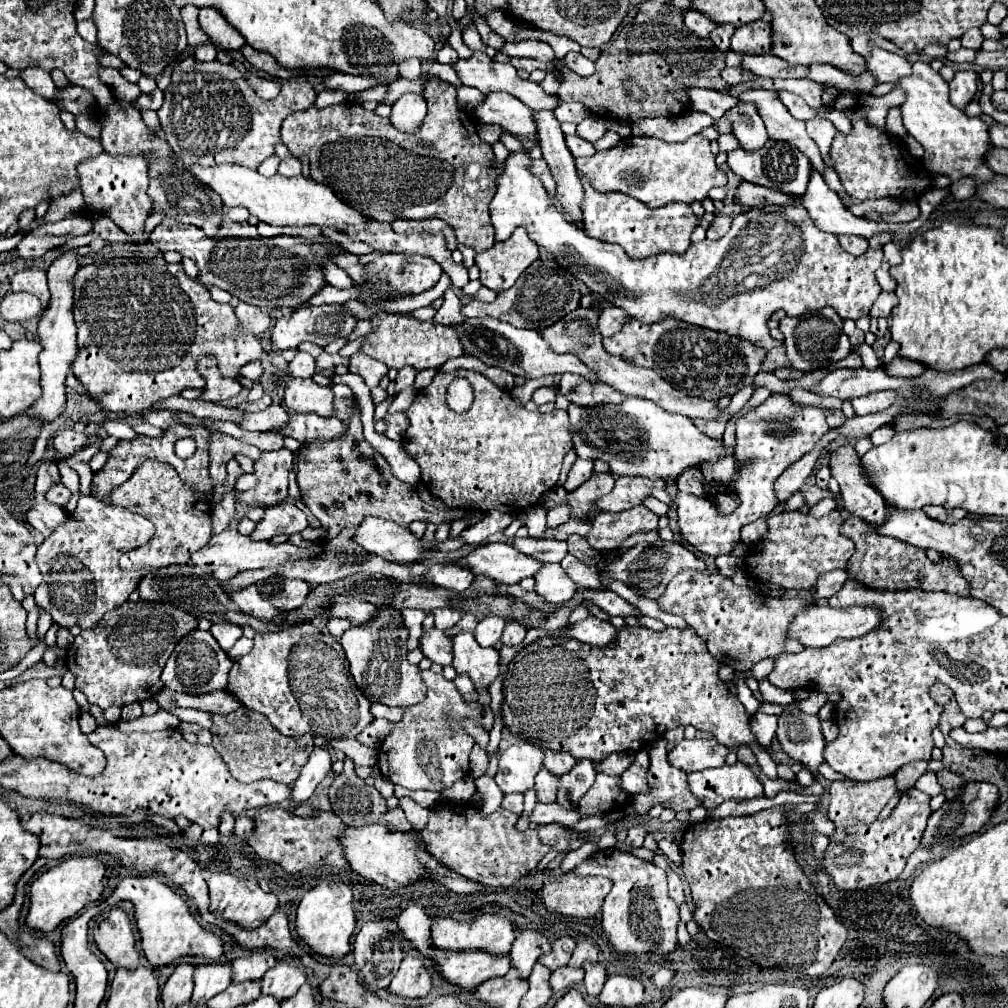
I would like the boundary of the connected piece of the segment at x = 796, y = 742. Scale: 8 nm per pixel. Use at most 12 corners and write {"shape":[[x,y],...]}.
{"shape":[[800,709],[778,715],[782,749],[810,771],[824,761],[818,717]]}

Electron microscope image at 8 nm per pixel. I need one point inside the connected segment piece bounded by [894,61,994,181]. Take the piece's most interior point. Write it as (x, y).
(954, 144)

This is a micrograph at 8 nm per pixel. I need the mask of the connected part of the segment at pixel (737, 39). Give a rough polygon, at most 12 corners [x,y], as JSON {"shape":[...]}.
{"shape":[[752,21],[736,27],[730,49],[766,55],[772,25]]}

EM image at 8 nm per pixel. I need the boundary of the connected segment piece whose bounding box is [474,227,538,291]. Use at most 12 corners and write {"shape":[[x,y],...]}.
{"shape":[[524,227],[476,255],[480,283],[504,291],[538,259]]}

